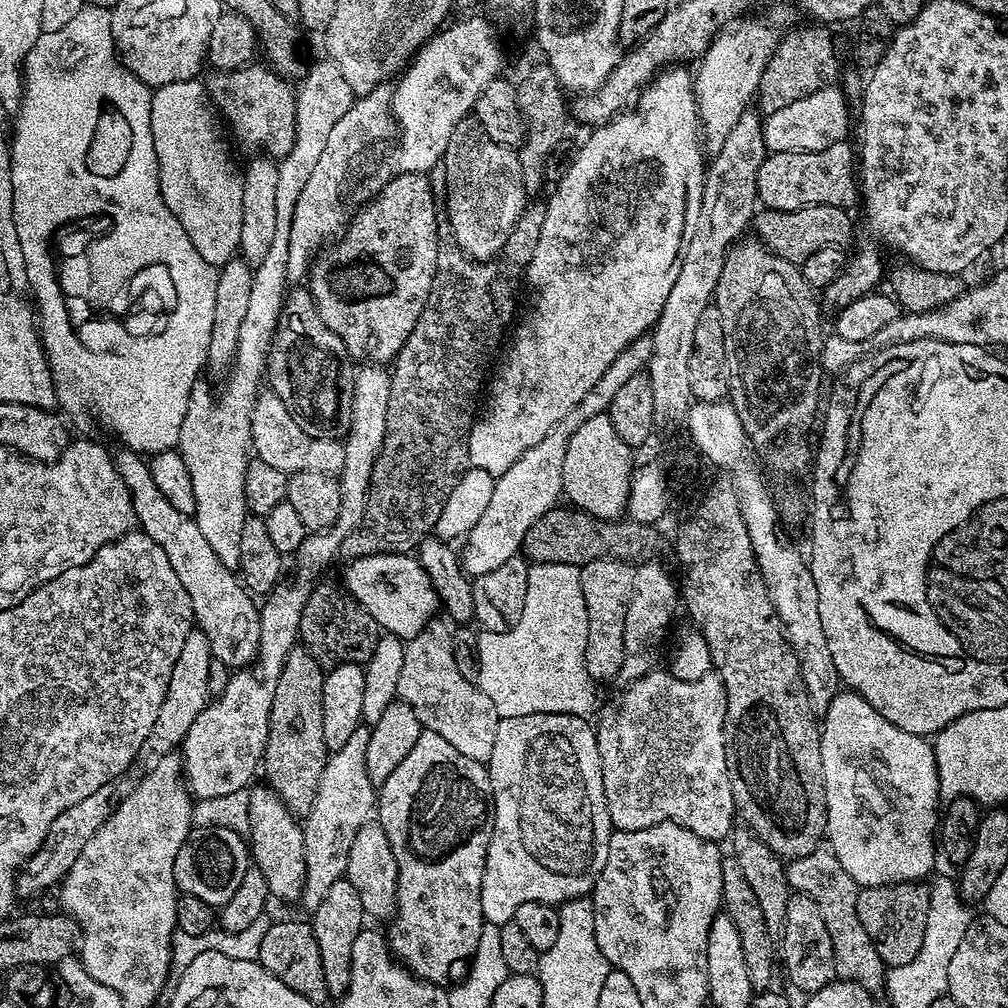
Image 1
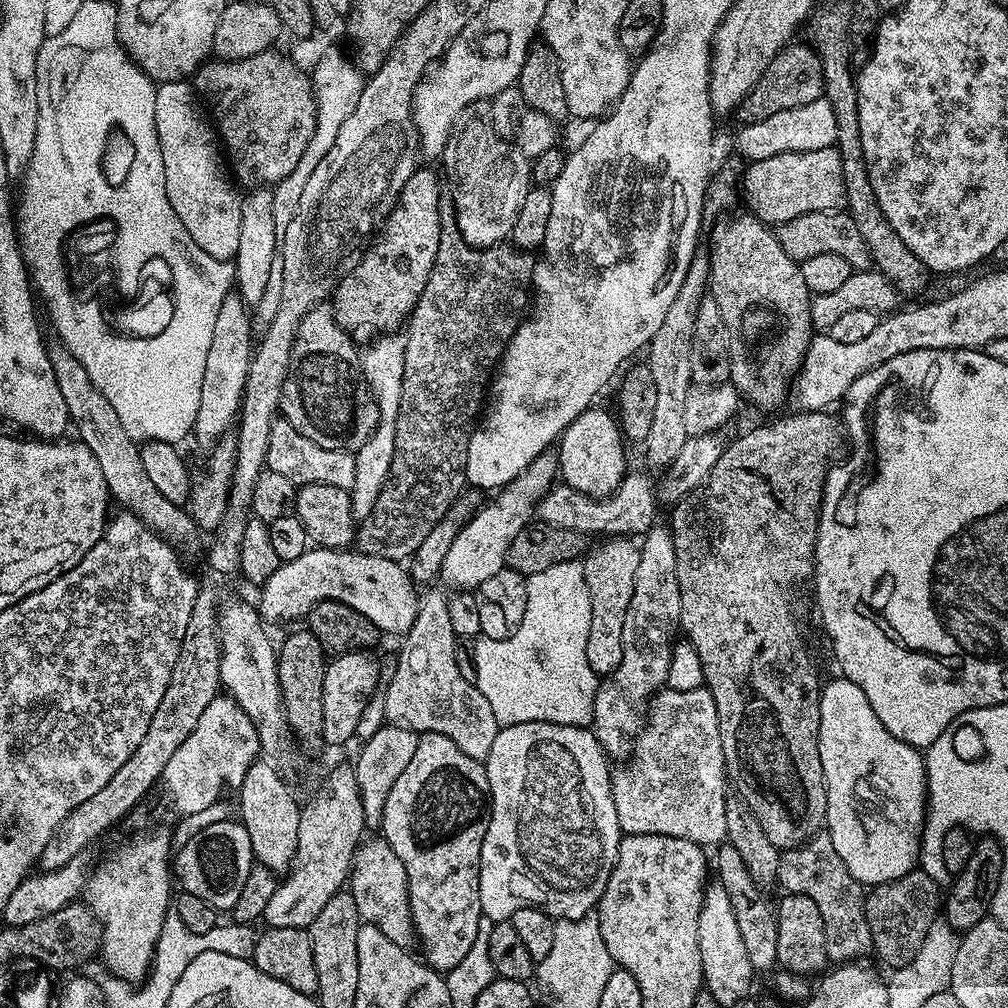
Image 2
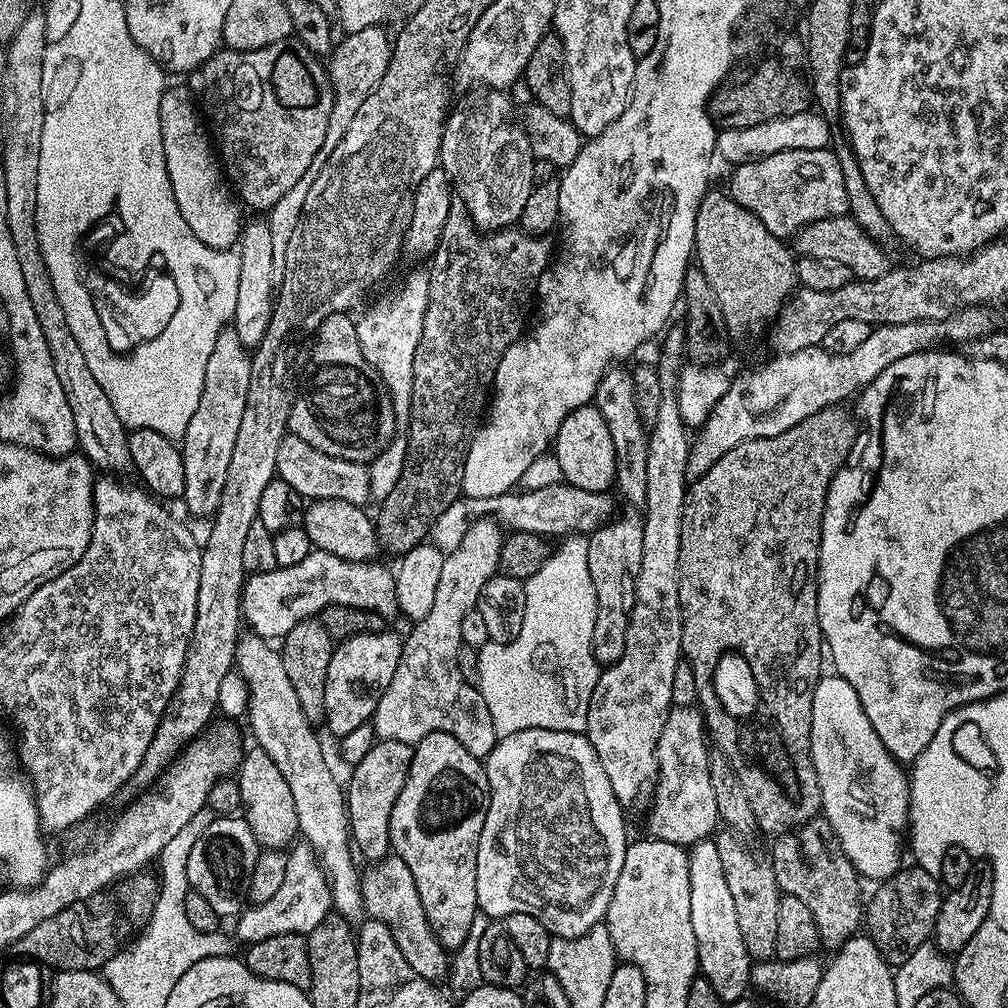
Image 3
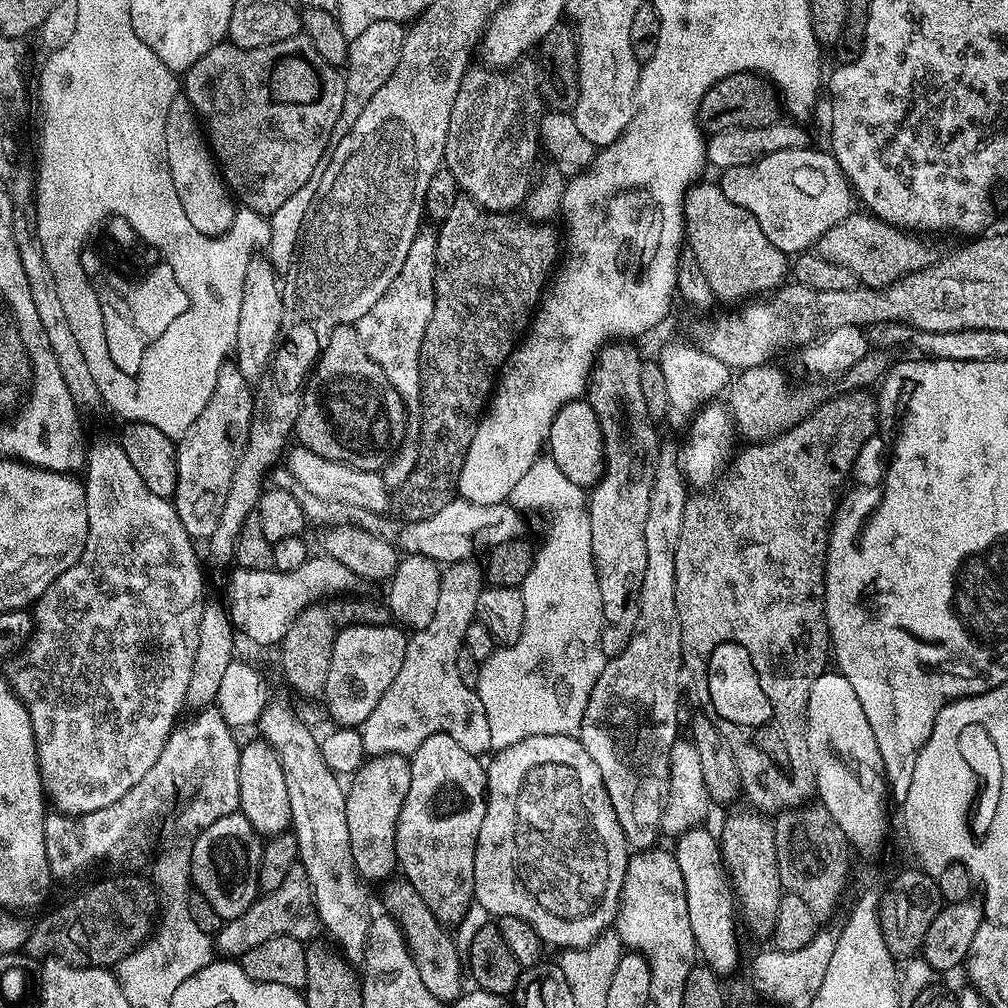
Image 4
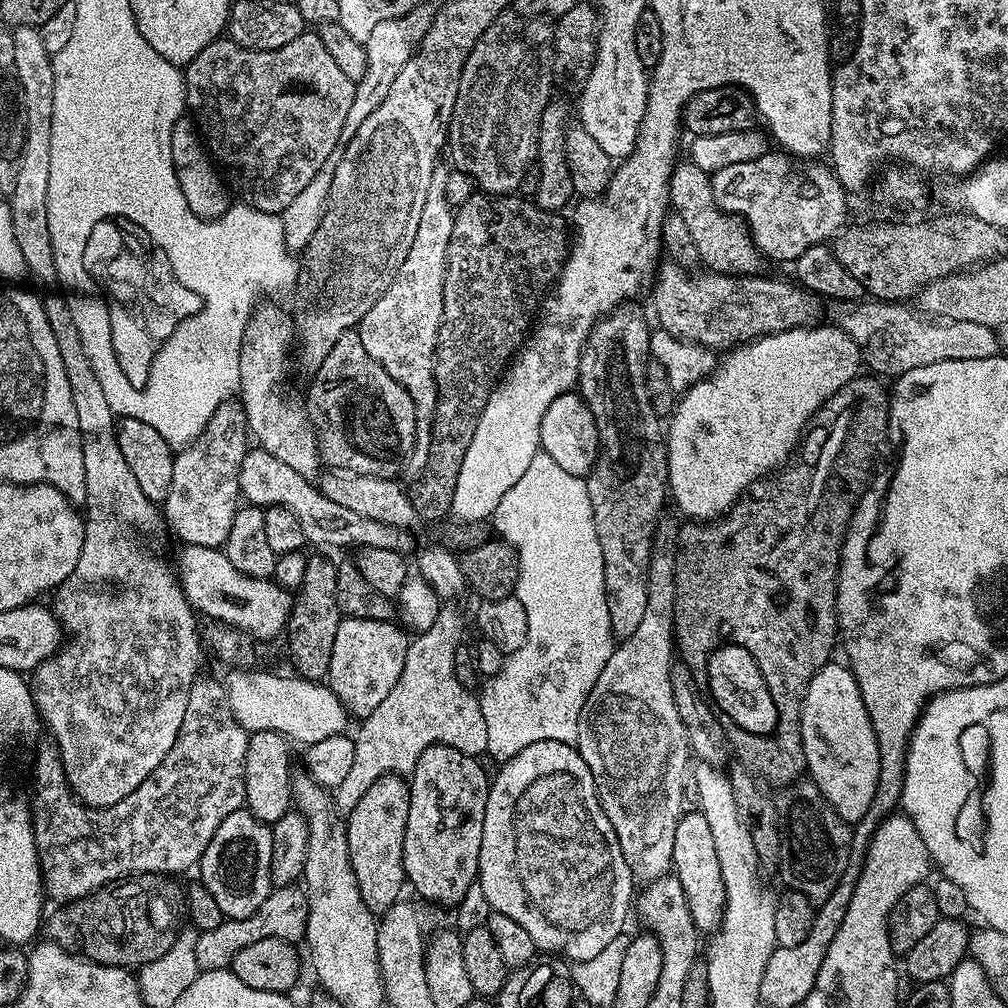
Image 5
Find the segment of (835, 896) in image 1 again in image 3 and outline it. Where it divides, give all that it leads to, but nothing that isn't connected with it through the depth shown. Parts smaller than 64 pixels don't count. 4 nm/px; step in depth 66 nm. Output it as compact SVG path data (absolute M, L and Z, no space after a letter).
M817 814L813 820L807 820L800 828L781 832L771 843L770 861L781 893L806 902L810 914L814 914L820 944L832 948L831 950L839 950L862 928L862 880L856 867L840 848L830 822L824 819L823 815Z

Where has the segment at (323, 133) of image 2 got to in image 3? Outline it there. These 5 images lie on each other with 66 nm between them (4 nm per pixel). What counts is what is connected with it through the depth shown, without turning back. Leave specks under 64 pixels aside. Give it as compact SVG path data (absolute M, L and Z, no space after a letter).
M383 27L367 28L357 32L347 33L344 41L333 47L331 55L327 57L326 67L328 77L332 83L334 106L330 110L330 124L326 126L326 140L322 142L321 153L327 154L342 142L342 134L354 122L354 114L358 114L358 106L366 102L373 88L378 86L382 74L386 74L386 66L390 66L393 41L384 33Z

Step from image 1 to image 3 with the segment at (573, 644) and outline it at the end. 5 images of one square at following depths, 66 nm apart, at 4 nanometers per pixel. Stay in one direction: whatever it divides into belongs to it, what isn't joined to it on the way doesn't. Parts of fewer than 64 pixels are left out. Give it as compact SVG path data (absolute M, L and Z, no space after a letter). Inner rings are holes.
M572 534L557 544L548 561L524 581L526 610L515 644L588 644L588 632L594 634L596 595L588 565L588 541ZM532 624L540 624L540 628L532 628Z

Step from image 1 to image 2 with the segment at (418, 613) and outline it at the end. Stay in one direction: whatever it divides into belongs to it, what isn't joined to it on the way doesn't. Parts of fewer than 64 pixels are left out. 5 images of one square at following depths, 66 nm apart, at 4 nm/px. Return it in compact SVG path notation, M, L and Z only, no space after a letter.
M309 547L302 558L285 560L270 574L270 578L259 589L258 611L261 620L269 625L280 624L283 620L307 617L310 609L323 600L342 602L350 610L358 610L382 634L388 632L396 638L414 626L418 607L417 585L409 569L404 568L393 557L371 556L359 550L337 550L334 548Z

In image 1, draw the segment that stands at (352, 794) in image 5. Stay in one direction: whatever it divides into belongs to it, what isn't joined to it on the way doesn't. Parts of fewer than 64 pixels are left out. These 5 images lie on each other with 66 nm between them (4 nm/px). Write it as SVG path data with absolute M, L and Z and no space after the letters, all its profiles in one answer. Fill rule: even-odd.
M651 335L639 336L629 348L618 354L610 370L606 370L606 374L598 378L594 390L590 390L590 394L586 394L586 398L582 398L582 402L574 406L574 410L570 410L570 414L566 414L566 418L562 418L562 422L558 422L558 426L554 426L554 430L550 430L550 434L546 434L542 442L530 446L530 450L526 450L526 454L522 454L522 458L518 458L518 462L514 462L510 470L496 477L494 495L490 497L482 518L478 518L475 526L468 531L468 545L465 546L464 552L462 550L462 567L469 577L490 574L490 570L502 566L502 562L514 558L523 549L526 530L530 530L530 526L534 526L538 518L557 507L559 500L556 499L561 499L564 491L562 462L566 458L566 446L574 430L578 430L578 426L582 426L586 418L605 415L614 394L618 394L618 389L630 378L634 378L634 374L647 369L651 353ZM428 623L419 634L405 643L402 675L398 677L396 695L414 710L414 714L427 731L442 734L442 738L446 738L446 742L450 742L454 750L466 754L466 758L486 762L494 750L494 734L498 734L498 722L502 717L498 714L498 710L494 710L494 702L486 698L479 683L462 678L462 670L458 670L458 662L454 662L453 629L436 623Z

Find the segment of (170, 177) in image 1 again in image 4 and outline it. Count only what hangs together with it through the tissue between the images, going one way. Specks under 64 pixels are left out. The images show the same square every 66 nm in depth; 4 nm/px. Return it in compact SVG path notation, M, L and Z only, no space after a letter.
M183 94L174 98L166 118L166 154L170 174L174 178L174 190L178 190L178 202L182 202L186 218L190 218L198 231L207 236L221 236L228 232L236 217L238 204L224 183L221 169L208 146L192 103Z

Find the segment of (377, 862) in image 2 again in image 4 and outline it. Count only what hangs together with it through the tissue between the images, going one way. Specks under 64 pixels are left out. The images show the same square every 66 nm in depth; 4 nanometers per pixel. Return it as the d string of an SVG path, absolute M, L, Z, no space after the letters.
M392 878L383 885L383 888L383 911L398 922L404 940L408 943L410 954L414 958L414 966L418 966L418 974L422 977L426 990L430 990L430 994L434 994L434 998L442 1002L457 1000L465 987L463 984L464 978L466 980L466 966L462 961L461 950L459 952L456 949L455 938L448 933L451 931L446 930L445 925L440 924L438 918L434 918L434 914L430 914L430 906L422 902L418 890L414 890L409 880Z

